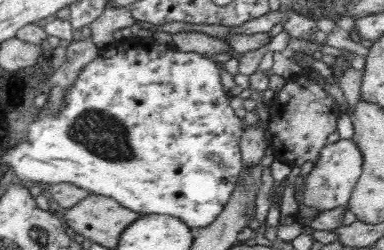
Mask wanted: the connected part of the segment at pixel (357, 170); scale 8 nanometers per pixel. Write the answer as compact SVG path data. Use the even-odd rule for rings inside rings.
M340 139L337 142L325 145L310 173L304 178L299 174L295 180L297 189L304 187L301 205L306 205L309 209L318 209L321 212L346 206L361 175L362 163L361 150L351 140Z

